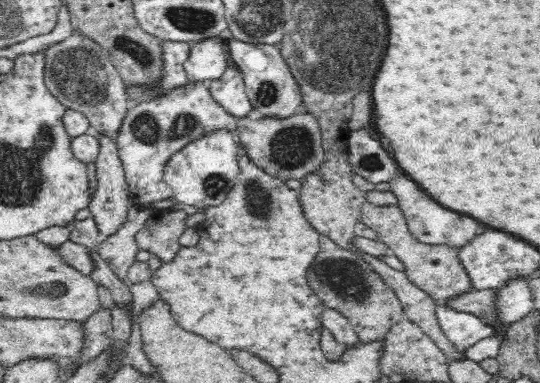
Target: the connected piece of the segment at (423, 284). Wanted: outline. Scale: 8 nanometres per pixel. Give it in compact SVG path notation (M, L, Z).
M366 201L362 205L361 213L360 221L377 233L379 241L391 248L392 254L403 264L403 272L409 281L429 294L436 302L471 291L471 280L458 258L459 247L429 245L415 239L399 206L378 206Z

